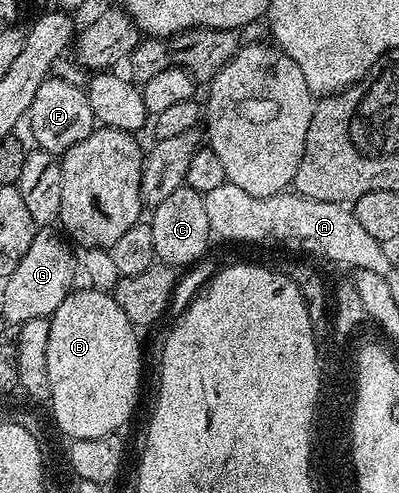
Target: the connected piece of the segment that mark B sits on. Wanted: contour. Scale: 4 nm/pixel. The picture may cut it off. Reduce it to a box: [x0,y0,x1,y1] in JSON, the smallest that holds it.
[49,289,142,441]

